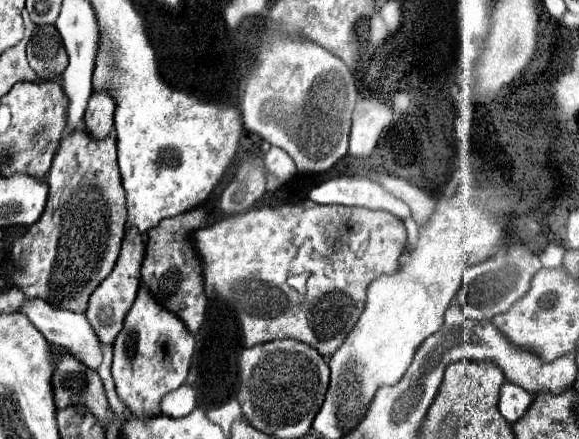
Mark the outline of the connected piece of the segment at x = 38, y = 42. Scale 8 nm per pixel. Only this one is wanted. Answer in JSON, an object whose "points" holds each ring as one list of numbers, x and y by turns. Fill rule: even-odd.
{"points":[[53,25,35,27,27,45,27,59,39,79,51,81,61,77,61,71,67,67,67,53]]}

